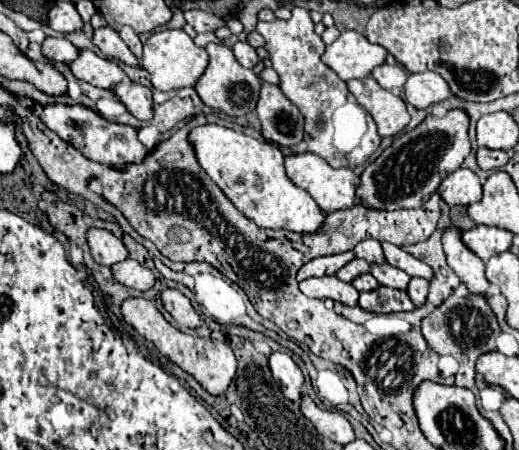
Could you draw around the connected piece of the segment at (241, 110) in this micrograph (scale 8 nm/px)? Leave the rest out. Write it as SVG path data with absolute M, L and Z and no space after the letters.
M208 44L206 52L210 56L210 64L196 82L194 90L198 92L200 100L218 112L224 112L228 116L244 116L256 108L258 94L260 94L260 78L254 74L254 70L248 70L238 64L234 52L228 46Z

